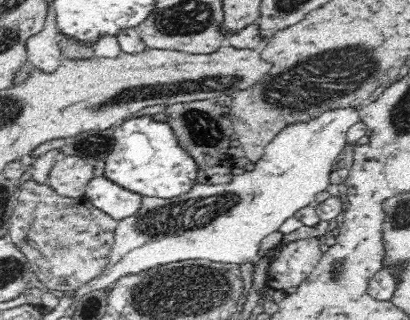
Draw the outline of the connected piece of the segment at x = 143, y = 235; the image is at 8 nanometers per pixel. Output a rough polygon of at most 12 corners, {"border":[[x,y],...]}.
{"border":[[356,107],[284,127],[253,171],[142,196],[74,301],[167,263],[242,265],[331,183]]}

